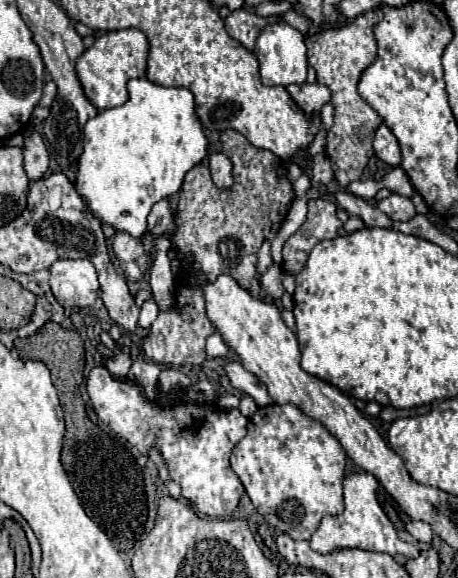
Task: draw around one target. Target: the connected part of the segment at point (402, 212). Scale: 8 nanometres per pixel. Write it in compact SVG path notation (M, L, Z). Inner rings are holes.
M392 194L390 198L386 200L380 200L376 202L376 206L388 214L392 220L400 220L400 222L408 222L416 216L416 210L414 210L414 204L410 198L406 196L398 196L398 194Z

